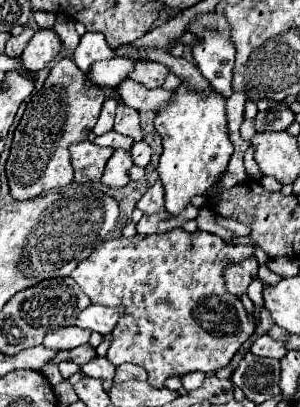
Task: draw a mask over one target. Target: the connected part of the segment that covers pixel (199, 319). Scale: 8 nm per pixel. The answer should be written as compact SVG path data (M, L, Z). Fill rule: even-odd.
M182 228L140 236L132 240L114 238L102 242L78 268L70 274L76 284L88 294L94 304L102 306L126 306L122 324L116 326L112 334L106 358L120 366L124 362L138 364L148 372L148 384L154 388L164 388L164 382L172 376L184 376L188 372L216 372L228 366L238 348L250 338L256 328L256 318L248 314L242 302L226 290L224 268L232 264L242 264L244 258L254 256L254 246L228 246L224 240L210 232L186 232Z

